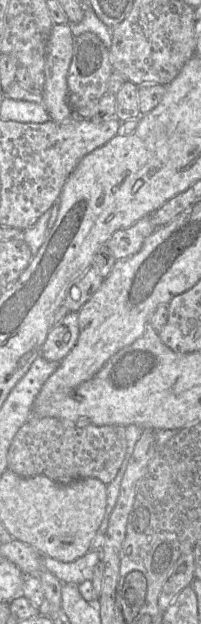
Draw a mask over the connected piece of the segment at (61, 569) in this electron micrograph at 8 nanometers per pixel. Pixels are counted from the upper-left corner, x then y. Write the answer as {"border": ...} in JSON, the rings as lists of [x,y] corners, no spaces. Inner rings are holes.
{"border":[[[99,550],[91,551],[72,562],[62,562],[42,556],[43,569],[51,572],[62,583],[81,584],[92,579],[94,566],[101,560]]]}

